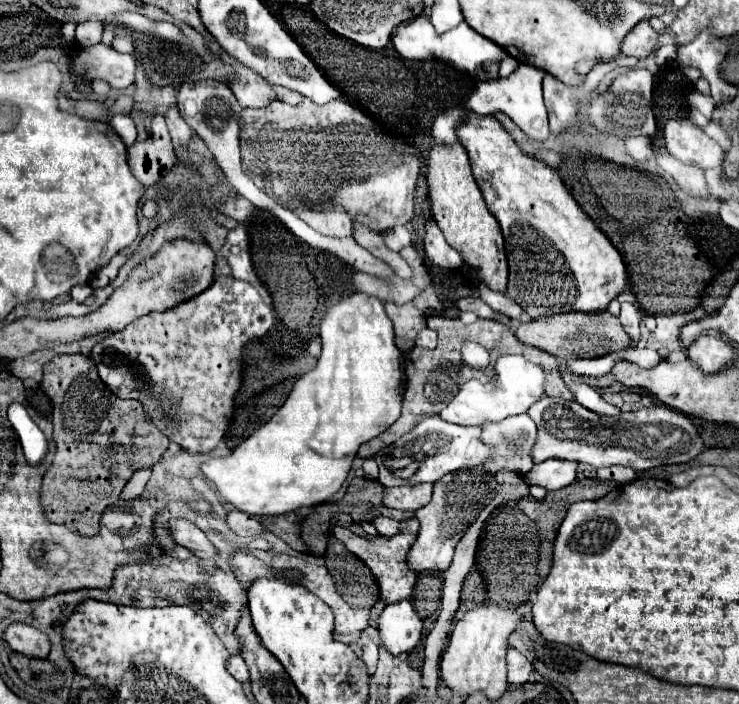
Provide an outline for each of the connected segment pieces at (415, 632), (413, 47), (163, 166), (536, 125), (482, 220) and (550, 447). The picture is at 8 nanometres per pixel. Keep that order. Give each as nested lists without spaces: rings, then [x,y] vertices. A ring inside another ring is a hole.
[[[412,599],[386,605],[378,621],[378,631],[384,647],[390,653],[398,655],[412,651],[422,637],[422,619],[416,615]]]
[[[420,15],[414,17],[412,21],[404,21],[402,25],[398,25],[392,33],[392,45],[398,51],[398,55],[402,55],[404,59],[410,61],[426,61],[426,59],[440,59],[446,63],[452,63],[458,71],[468,71],[472,77],[478,77],[478,71],[486,65],[486,63],[500,63],[504,59],[508,59],[510,55],[498,47],[494,41],[482,37],[480,33],[476,33],[466,21],[462,21],[458,27],[438,35],[434,25],[430,23],[428,17]]]
[[[156,115],[152,119],[152,133],[146,141],[138,141],[128,149],[128,165],[130,171],[134,173],[134,177],[142,183],[142,185],[156,185],[158,181],[162,181],[162,177],[172,169],[172,165],[176,163],[176,155],[172,149],[172,141],[168,135],[168,127],[162,115]]]
[[[520,65],[512,75],[506,79],[491,79],[477,84],[476,89],[466,101],[466,109],[479,115],[494,115],[498,111],[506,113],[530,139],[546,141],[548,139],[548,117],[546,107],[542,101],[542,77],[546,71],[532,67],[532,65]]]
[[[456,141],[452,145],[434,143],[428,151],[426,161],[428,195],[432,205],[432,215],[442,229],[446,241],[460,251],[462,259],[474,267],[480,279],[494,291],[504,291],[508,281],[508,263],[504,253],[504,239],[496,217],[488,211],[484,197],[472,177],[470,161],[466,149]]]
[[[542,397],[528,409],[528,415],[538,425],[538,437],[530,449],[534,463],[564,459],[592,465],[596,469],[624,465],[632,467],[634,471],[646,471],[658,465],[686,463],[704,447],[692,421],[684,413],[666,405],[654,405],[650,409],[642,407],[638,411],[620,413],[618,417],[600,417],[576,401]]]

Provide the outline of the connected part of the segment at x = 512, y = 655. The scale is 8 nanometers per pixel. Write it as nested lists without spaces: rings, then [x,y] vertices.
[[[508,647],[508,683],[510,687],[522,685],[528,681],[530,673],[532,673],[532,663],[514,647]]]

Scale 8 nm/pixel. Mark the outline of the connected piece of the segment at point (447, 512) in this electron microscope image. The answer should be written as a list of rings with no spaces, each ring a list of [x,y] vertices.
[[[480,467],[454,471],[444,475],[434,483],[432,501],[416,511],[416,519],[420,521],[418,537],[408,553],[408,565],[422,573],[422,571],[444,571],[452,563],[454,547],[466,529],[476,521],[480,511],[496,497],[498,481],[494,475],[486,473]]]

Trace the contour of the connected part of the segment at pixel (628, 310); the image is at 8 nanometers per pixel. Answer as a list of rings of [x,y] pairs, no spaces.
[[[622,303],[620,323],[622,323],[624,329],[628,331],[628,335],[632,335],[632,345],[636,345],[638,339],[640,339],[640,311],[636,309],[636,305],[632,305],[632,303]]]

